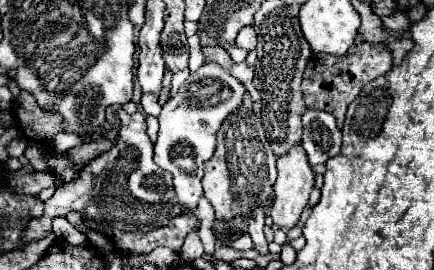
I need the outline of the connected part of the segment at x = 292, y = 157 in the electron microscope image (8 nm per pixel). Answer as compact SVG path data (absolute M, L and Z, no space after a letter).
M301 143L289 149L287 155L277 157L277 181L273 183L271 217L273 223L283 231L289 231L299 221L313 189L315 173L307 163L309 161Z

